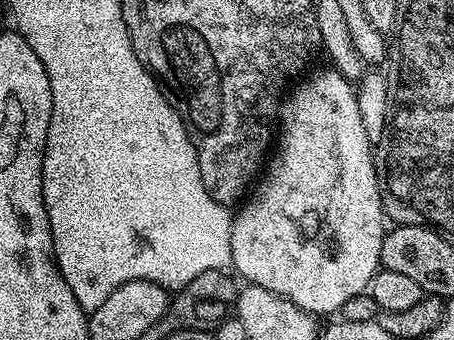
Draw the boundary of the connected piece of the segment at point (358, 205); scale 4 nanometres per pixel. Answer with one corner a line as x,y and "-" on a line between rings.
334,68
327,69
321,74
314,75
313,78
305,77
303,79
304,86
298,87
296,94
289,93
287,95
278,115
278,141
275,143
274,153
271,155
262,177
255,183
250,197
239,207
239,209
241,208
240,215
237,213
233,217
232,235
230,236
232,266
235,269
240,269
239,277
241,279
243,279
242,277
248,278
244,280
253,286
265,286
275,294
281,294
283,298
295,302
300,310
309,311
316,316
321,316
320,314
326,313
327,310
340,310
343,308
344,302
351,300
352,294
363,295
367,291
368,279
372,278
378,269
378,255
382,252
382,240
386,233
384,205
378,197
376,188
376,164
370,157
370,143
366,136
366,128
360,126
360,109
354,100
353,83
349,82
347,78
343,78

